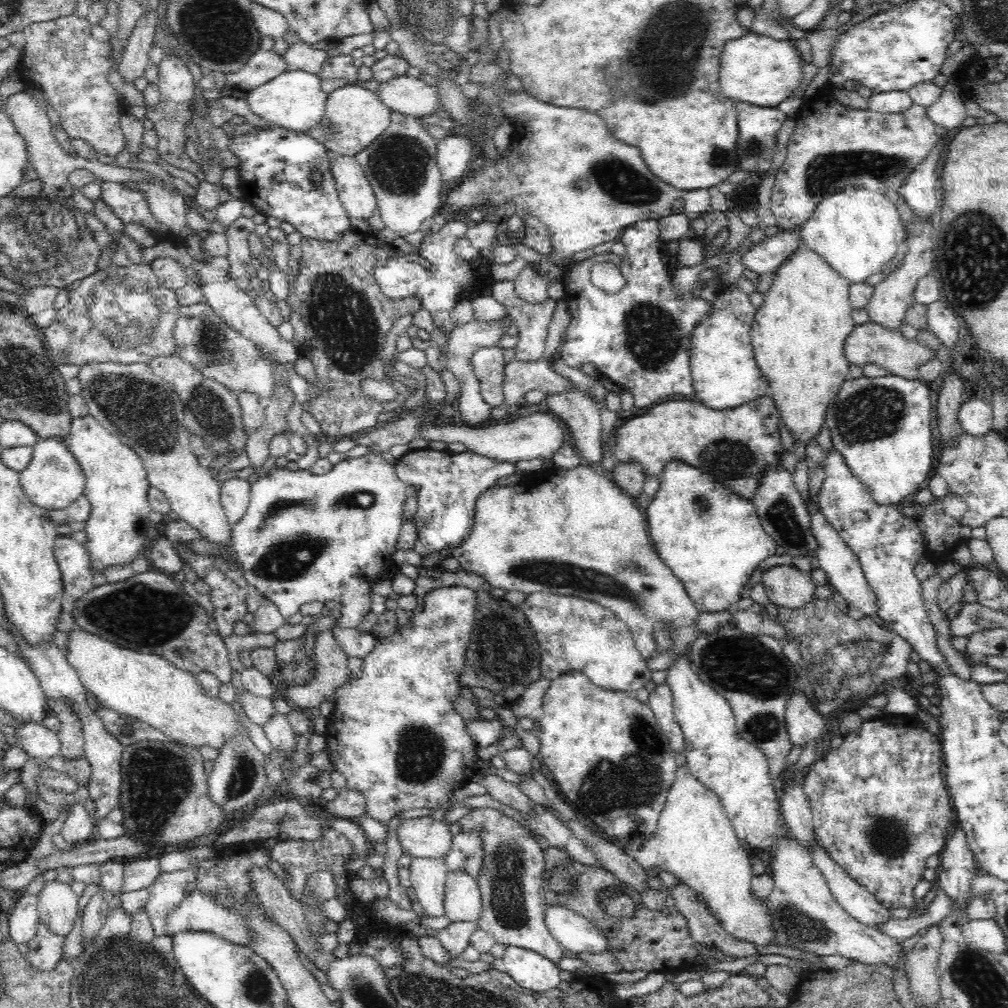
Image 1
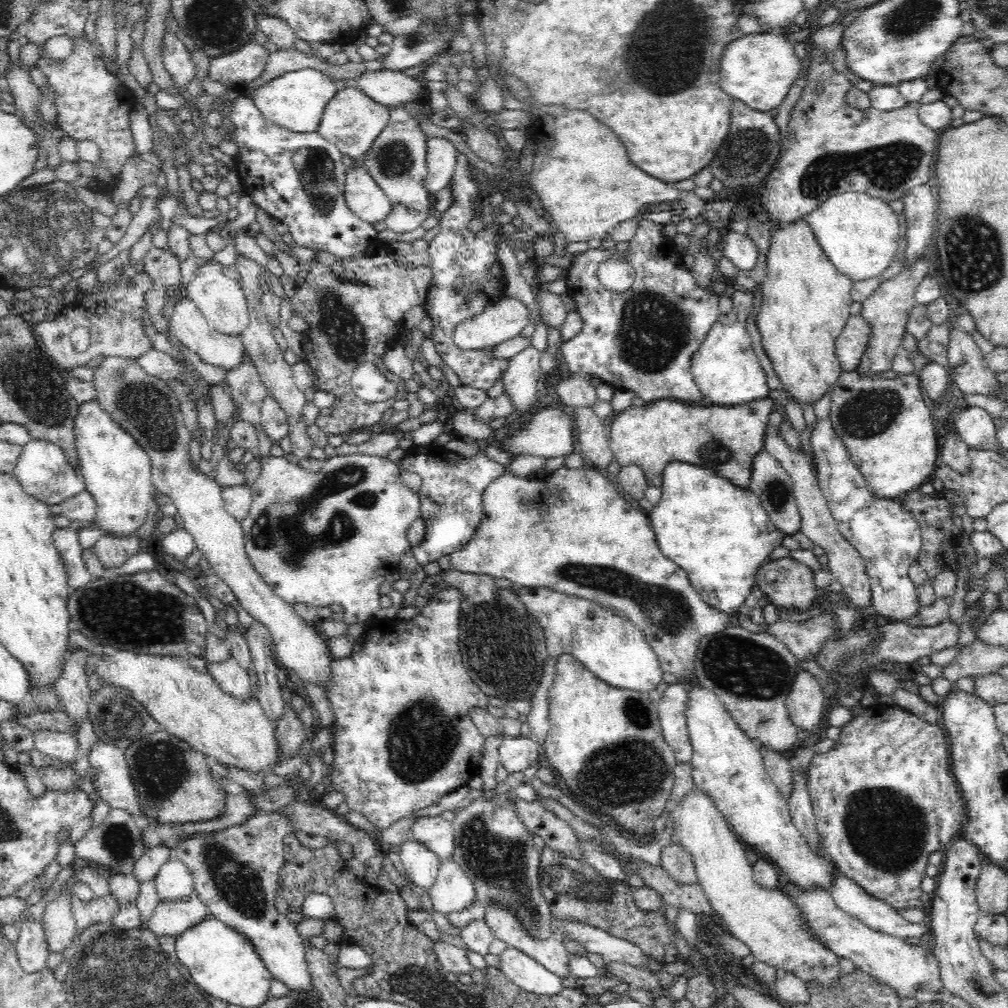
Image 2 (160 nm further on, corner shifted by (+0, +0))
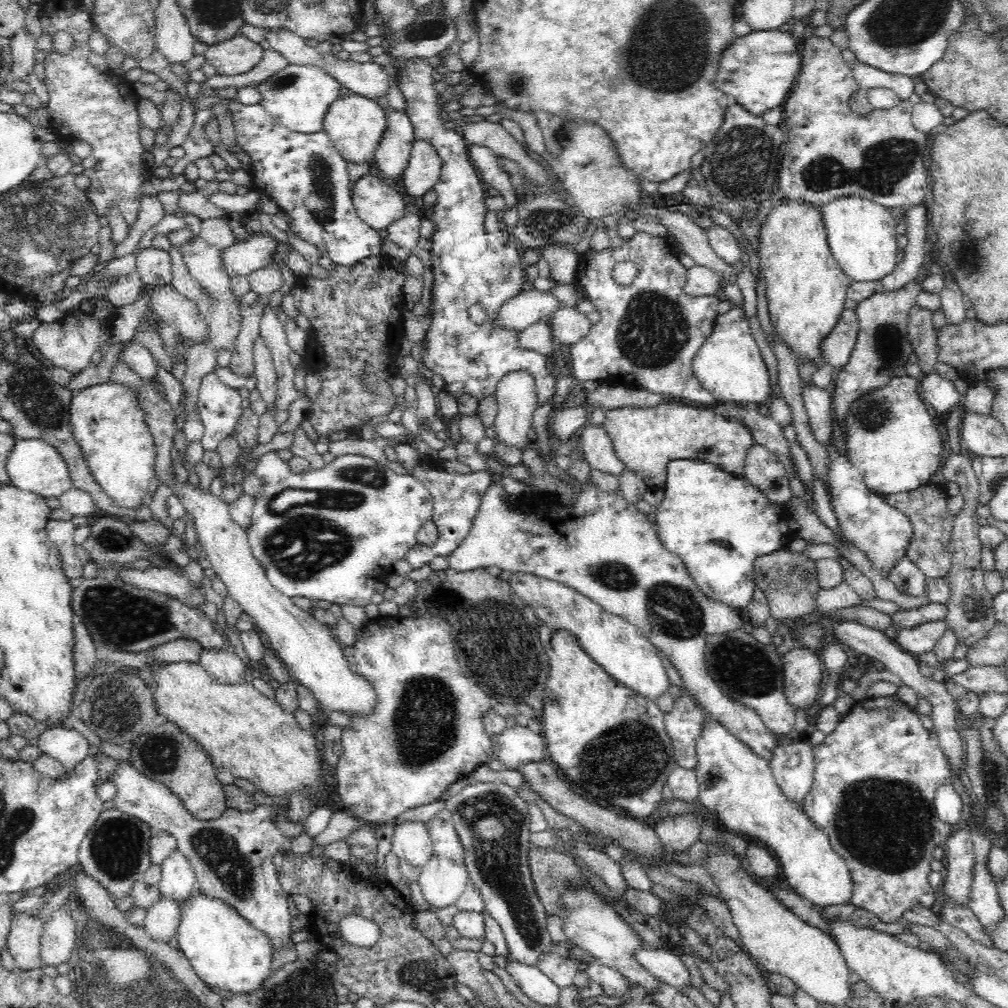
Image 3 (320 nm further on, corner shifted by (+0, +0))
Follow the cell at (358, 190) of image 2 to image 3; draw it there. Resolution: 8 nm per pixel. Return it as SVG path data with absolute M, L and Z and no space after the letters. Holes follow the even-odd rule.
M375 172L363 175L351 186L351 197L357 215L374 230L387 229L406 212L405 193Z

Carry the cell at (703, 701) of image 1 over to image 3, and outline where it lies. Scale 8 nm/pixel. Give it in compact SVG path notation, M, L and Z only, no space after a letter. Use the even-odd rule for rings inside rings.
M706 720L701 723L698 742L696 742L696 754L698 756L695 771L699 784L700 803L706 808L714 810L720 820L726 822L732 830L744 830L750 836L746 836L752 842L760 842L768 850L776 854L779 862L780 874L788 876L785 878L794 892L808 899L815 906L834 906L834 904L849 904L852 898L850 869L846 861L834 852L830 846L830 839L822 829L818 827L807 816L802 805L790 802L784 794L780 785L773 777L773 771L769 764L759 754L756 754L746 743L742 742L731 731L726 730L720 722Z

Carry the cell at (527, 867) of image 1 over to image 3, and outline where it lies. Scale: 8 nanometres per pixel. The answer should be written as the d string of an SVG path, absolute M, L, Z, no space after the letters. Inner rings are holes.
M546 951L540 956L536 966L558 988L562 989L574 985L574 978L578 971L578 962L576 960L570 960L569 957L563 958Z

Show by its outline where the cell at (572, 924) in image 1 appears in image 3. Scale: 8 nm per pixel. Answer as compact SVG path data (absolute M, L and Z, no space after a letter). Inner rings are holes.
M642 948L633 955L638 963L656 979L666 983L678 991L690 983L690 972L680 959L680 950Z

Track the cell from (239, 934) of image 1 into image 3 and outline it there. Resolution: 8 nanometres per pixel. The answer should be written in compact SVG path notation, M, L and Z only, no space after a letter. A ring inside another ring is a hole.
M162 897L158 902L154 902L150 908L147 908L143 927L149 933L150 938L167 943L177 935L180 919L179 901Z

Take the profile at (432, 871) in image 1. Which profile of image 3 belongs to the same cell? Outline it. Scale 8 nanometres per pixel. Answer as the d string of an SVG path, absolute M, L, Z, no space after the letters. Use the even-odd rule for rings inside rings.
M404 821L394 826L391 851L416 869L424 869L433 852L433 844L426 823Z

